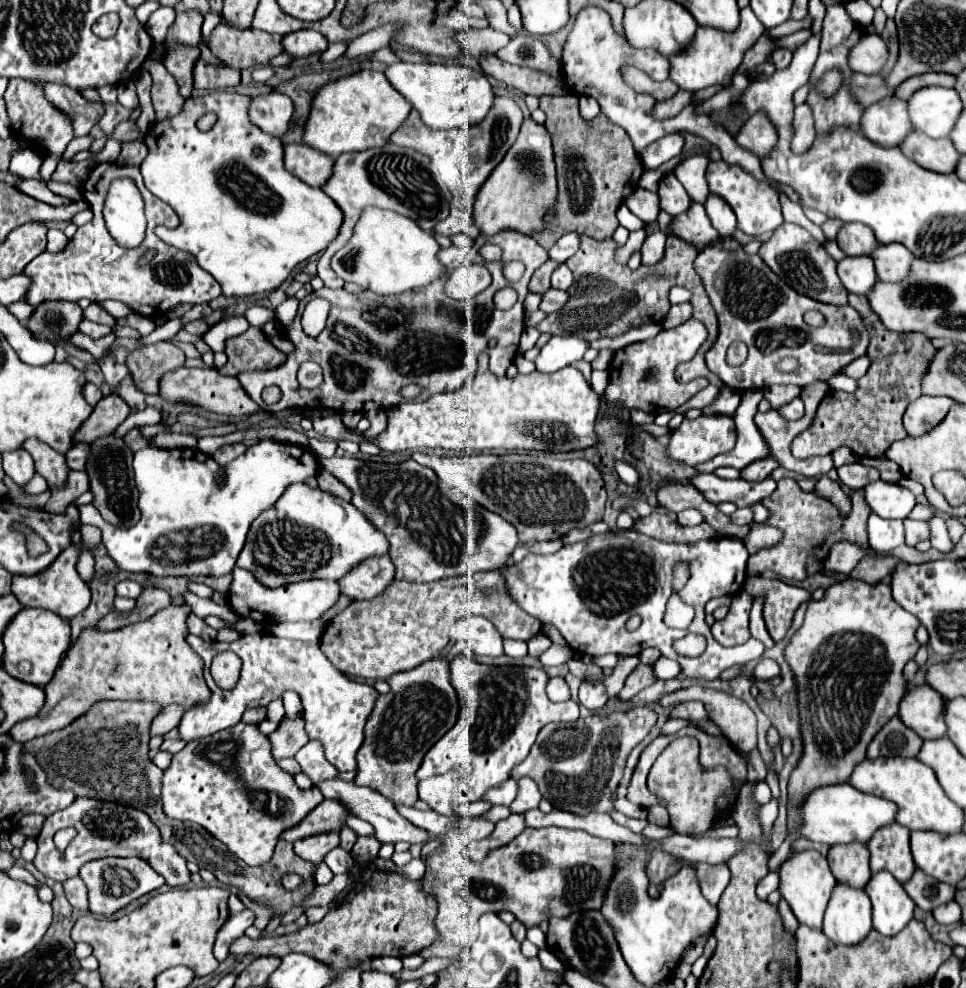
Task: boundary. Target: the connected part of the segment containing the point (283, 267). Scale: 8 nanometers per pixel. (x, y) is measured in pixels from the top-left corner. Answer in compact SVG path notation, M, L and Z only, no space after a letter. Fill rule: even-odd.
M225 91L189 97L185 99L181 113L167 121L155 121L143 139L149 149L141 163L145 187L171 205L181 219L177 229L157 227L155 235L169 245L191 253L223 287L225 297L247 297L275 291L289 277L295 265L325 251L343 223L343 213L323 191L299 181L283 167L283 143L249 121L247 105L247 95ZM205 113L217 115L217 123L207 133L199 131L195 125Z

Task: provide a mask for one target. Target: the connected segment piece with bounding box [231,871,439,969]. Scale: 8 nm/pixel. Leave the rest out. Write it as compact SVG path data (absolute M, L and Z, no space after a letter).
M375 871L371 879L363 885L363 889L349 903L331 909L323 921L281 937L249 939L243 935L231 943L231 955L253 953L255 957L285 957L287 953L305 953L327 965L335 965L337 969L345 969L347 965L365 957L369 959L381 955L413 955L439 939L439 933L435 929L437 901L425 895L421 885L423 881L407 881L397 873Z

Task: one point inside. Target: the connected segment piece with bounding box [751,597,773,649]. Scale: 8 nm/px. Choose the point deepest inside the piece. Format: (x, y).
(758, 630)

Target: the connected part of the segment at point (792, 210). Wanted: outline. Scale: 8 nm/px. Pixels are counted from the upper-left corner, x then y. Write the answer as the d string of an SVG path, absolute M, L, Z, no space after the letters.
M781 195L781 203L783 203L783 217L785 217L785 221L793 221L793 223L805 227L805 229L807 229L813 237L817 237L819 241L825 239L825 235L819 231L819 227L815 227L815 225L803 215L803 211L801 211L795 203L791 203L785 195Z

